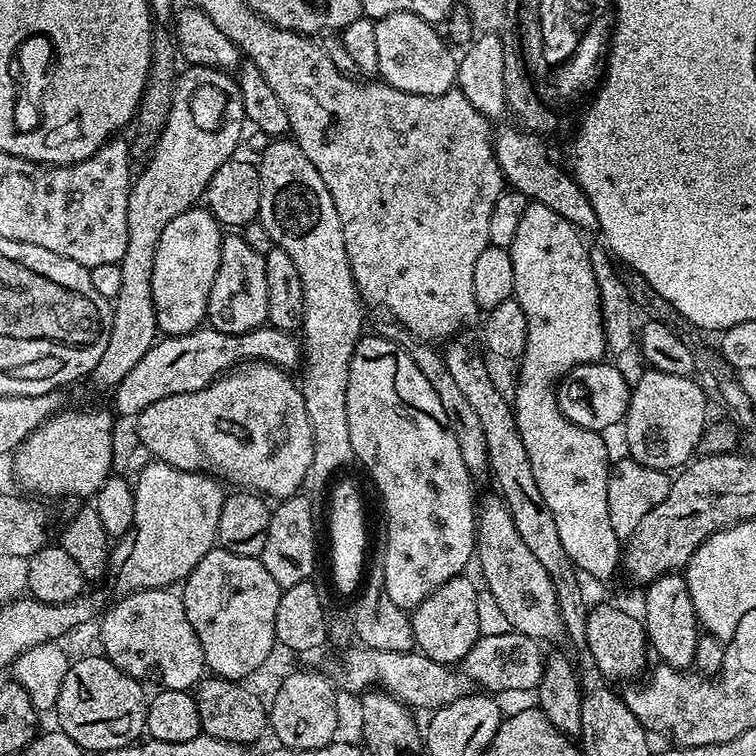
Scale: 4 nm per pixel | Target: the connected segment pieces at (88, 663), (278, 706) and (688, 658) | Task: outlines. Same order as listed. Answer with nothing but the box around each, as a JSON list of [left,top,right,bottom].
[[54,654,149,754],[270,672,340,750],[643,572,702,669]]

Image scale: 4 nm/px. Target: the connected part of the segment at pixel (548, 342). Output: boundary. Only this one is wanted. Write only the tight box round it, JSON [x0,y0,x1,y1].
[510,202,622,580]

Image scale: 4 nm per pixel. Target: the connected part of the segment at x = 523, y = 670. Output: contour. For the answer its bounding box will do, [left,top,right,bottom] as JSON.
[458,631,545,694]

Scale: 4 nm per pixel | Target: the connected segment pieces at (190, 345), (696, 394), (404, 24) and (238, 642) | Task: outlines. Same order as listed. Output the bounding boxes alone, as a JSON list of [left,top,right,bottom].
[[115,326,302,418],[622,370,709,473],[375,12,458,96],[182,546,282,681]]

